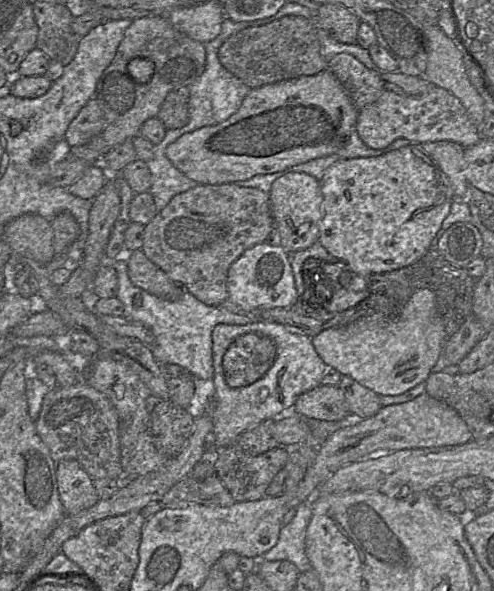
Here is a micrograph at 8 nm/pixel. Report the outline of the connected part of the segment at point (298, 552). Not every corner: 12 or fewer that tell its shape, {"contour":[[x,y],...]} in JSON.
{"contour":[[311,502],[300,503],[277,543],[260,560],[288,560],[301,573]]}

